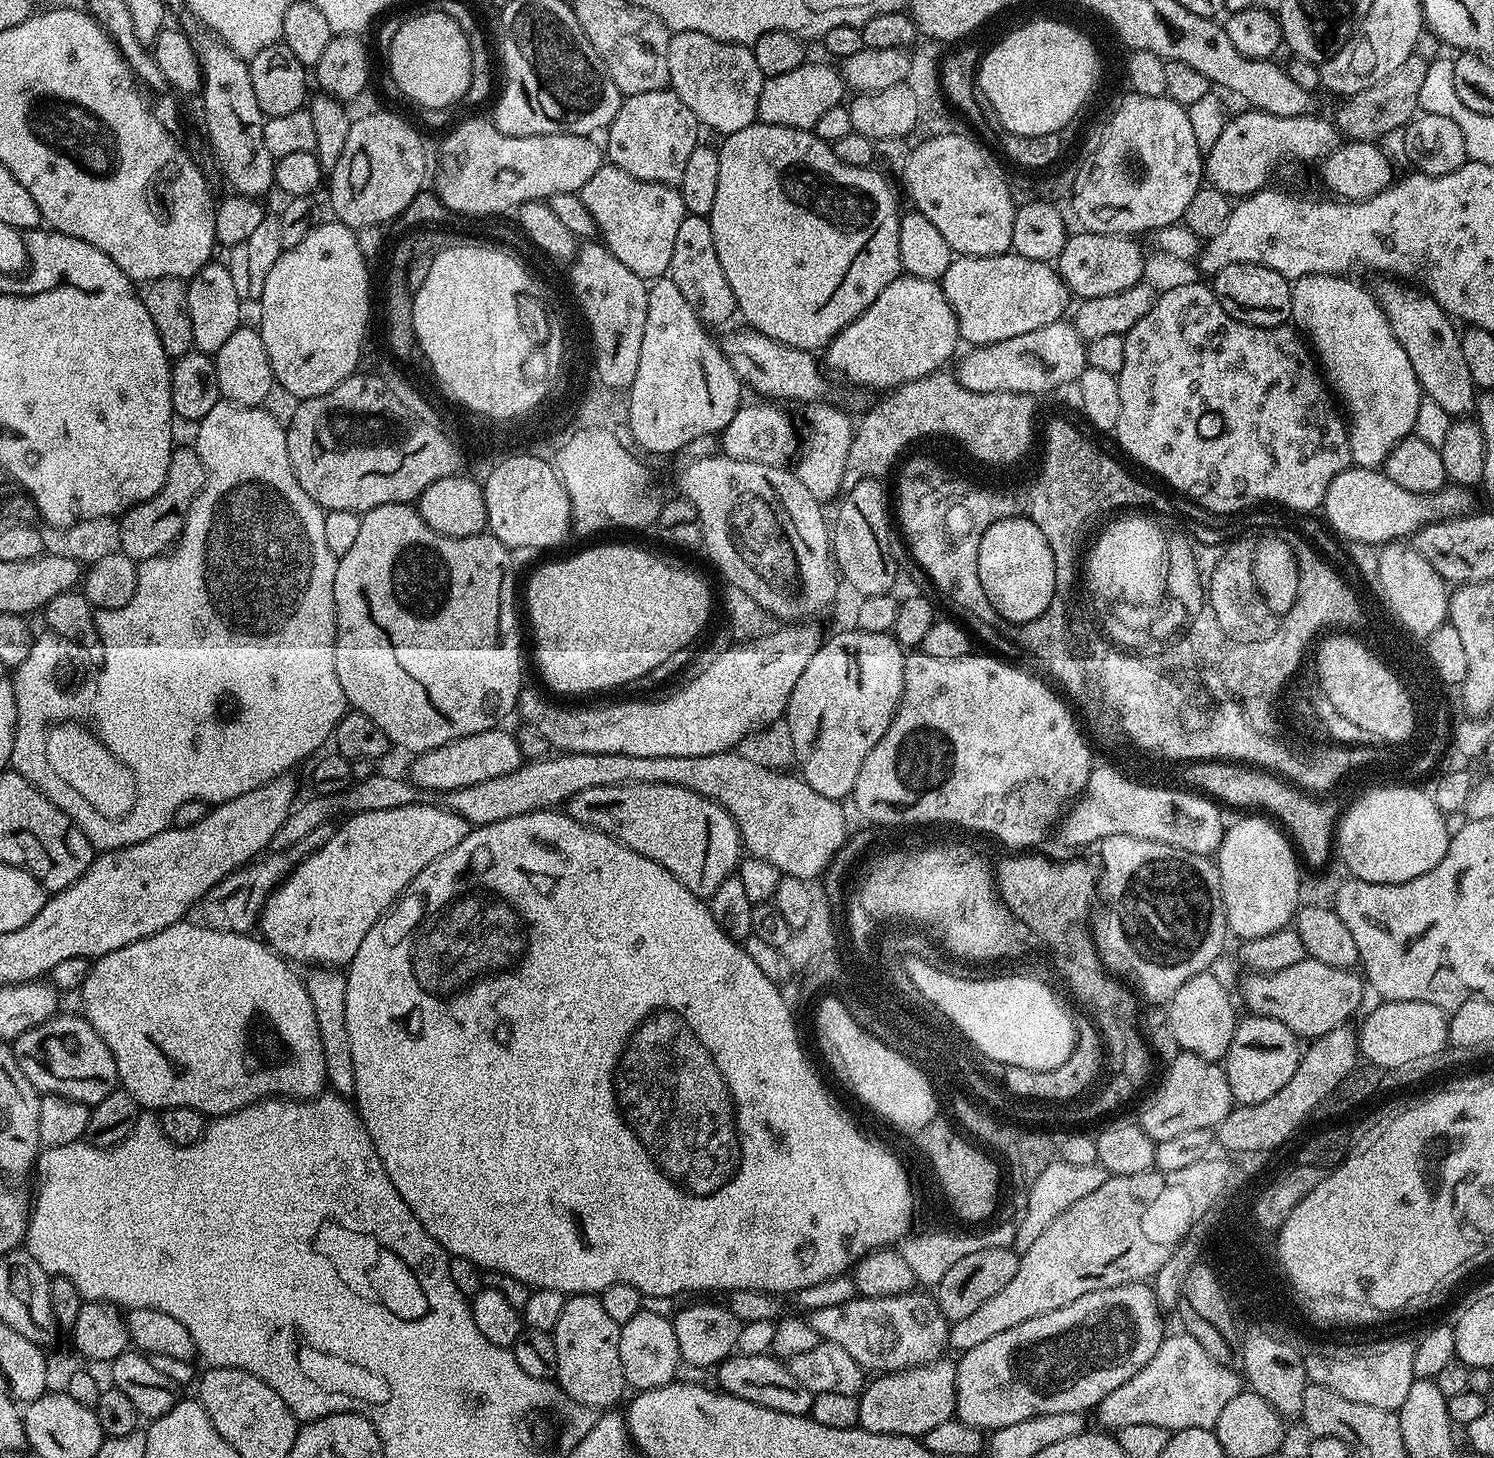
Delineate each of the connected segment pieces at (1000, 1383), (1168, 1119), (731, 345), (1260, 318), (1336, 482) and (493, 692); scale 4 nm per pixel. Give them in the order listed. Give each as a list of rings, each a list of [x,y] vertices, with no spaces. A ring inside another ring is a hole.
[[[1137,1282],[1134,1284],[1123,1284],[1106,1290],[1094,1290],[1090,1294],[1082,1294],[1082,1298],[1074,1298],[1070,1306],[1062,1306],[1062,1310],[1050,1310],[1050,1314],[1042,1314],[1038,1318],[1030,1318],[1030,1322],[1022,1322],[1018,1326],[1010,1326],[1010,1330],[1002,1330],[1002,1334],[989,1338],[974,1346],[974,1350],[963,1353],[956,1364],[956,1410],[955,1419],[981,1430],[995,1430],[1002,1426],[1014,1426],[1014,1422],[1026,1422],[1026,1418],[1038,1418],[1046,1414],[1066,1414],[1067,1412],[1083,1412],[1095,1409],[1097,1404],[1106,1398],[1118,1386],[1122,1386],[1134,1374],[1138,1374],[1158,1354],[1160,1343],[1164,1341],[1166,1329],[1162,1317],[1160,1303],[1156,1300],[1155,1291],[1147,1283]]]
[[[1181,1051],[1167,1065],[1171,1076],[1160,1094],[1159,1100],[1138,1116],[1138,1123],[1151,1140],[1174,1138],[1174,1134],[1186,1134],[1186,1130],[1215,1129],[1230,1114],[1234,1101],[1230,1094],[1230,1082],[1226,1082],[1223,1067],[1217,1061]]]
[[[741,326],[737,332],[726,333],[724,340],[721,339],[719,341],[719,345],[724,352],[724,357],[730,362],[736,377],[747,387],[749,384],[760,395],[757,397],[776,400],[779,400],[778,398],[781,397],[784,400],[804,400],[803,402],[820,402],[825,399],[825,369],[822,367],[822,364],[822,369],[820,369],[819,362],[815,360],[817,357],[813,353],[806,352],[802,348],[791,348],[785,344],[779,344],[777,340],[772,340],[769,336],[763,336],[761,332],[757,332],[747,326]]]
[[[1231,264],[1211,277],[1210,287],[1218,302],[1222,302],[1222,310],[1238,318],[1238,322],[1259,328],[1279,328],[1292,320],[1292,284],[1266,266]]]
[[[1349,466],[1330,482],[1324,495],[1322,513],[1328,524],[1348,542],[1368,543],[1377,546],[1403,541],[1418,529],[1439,520],[1452,520],[1473,511],[1472,496],[1467,487],[1449,483],[1430,494],[1416,494],[1390,482],[1383,471],[1374,468]]]
[[[411,503],[406,504],[387,504],[386,506],[378,506],[371,508],[369,512],[363,513],[360,525],[358,526],[358,538],[354,538],[354,546],[350,546],[350,550],[346,550],[346,554],[339,557],[336,565],[336,573],[334,574],[334,606],[336,607],[336,649],[334,650],[334,666],[338,670],[338,682],[342,682],[342,690],[346,694],[349,705],[355,711],[366,714],[366,718],[370,718],[370,722],[378,722],[378,726],[382,726],[382,730],[388,736],[389,741],[393,745],[396,744],[400,748],[405,748],[408,754],[419,754],[421,752],[429,752],[443,744],[449,744],[455,740],[461,740],[467,736],[473,736],[479,732],[485,732],[491,728],[497,727],[508,715],[517,711],[520,702],[520,693],[524,680],[524,664],[520,661],[520,628],[516,625],[516,604],[512,601],[512,591],[516,588],[516,572],[512,569],[513,553],[502,542],[498,542],[498,538],[494,538],[491,534],[481,534],[479,536],[467,536],[466,538],[454,538],[453,536],[443,536],[438,534],[430,526],[426,526],[426,522],[420,516],[419,511]]]

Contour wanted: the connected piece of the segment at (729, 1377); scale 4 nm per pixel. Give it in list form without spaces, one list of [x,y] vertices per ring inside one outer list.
[[[733,1354],[727,1356],[721,1364],[715,1365],[715,1372],[717,1380],[715,1383],[718,1385],[719,1391],[729,1392],[732,1396],[791,1416],[807,1416],[812,1411],[814,1394],[810,1390],[806,1390],[806,1386],[802,1386],[802,1382],[798,1382],[798,1378],[794,1378],[794,1374],[790,1374],[787,1363],[783,1359],[771,1354],[763,1356]]]

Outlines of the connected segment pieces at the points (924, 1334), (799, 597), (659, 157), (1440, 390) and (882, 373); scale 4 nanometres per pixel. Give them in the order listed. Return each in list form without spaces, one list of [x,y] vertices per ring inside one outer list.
[[[913,1290],[901,1296],[862,1296],[842,1306],[826,1306],[823,1310],[807,1313],[810,1326],[820,1335],[821,1341],[842,1346],[854,1362],[872,1374],[885,1372],[905,1372],[908,1368],[921,1368],[923,1364],[932,1364],[941,1359],[948,1348],[948,1329],[950,1321],[944,1317],[931,1295],[923,1296],[920,1290]]]
[[[723,454],[707,456],[706,458],[698,458],[697,460],[689,460],[683,465],[685,468],[681,470],[680,477],[677,478],[676,484],[680,487],[679,495],[685,500],[689,500],[694,506],[694,510],[698,510],[698,518],[702,522],[702,534],[704,542],[703,551],[708,551],[708,556],[712,559],[712,564],[725,576],[727,583],[739,590],[744,590],[764,609],[765,613],[777,616],[780,622],[796,622],[801,618],[808,618],[811,612],[820,612],[823,608],[828,608],[836,600],[836,580],[838,584],[838,572],[834,567],[834,557],[832,554],[832,541],[830,539],[829,521],[824,521],[824,512],[821,501],[814,498],[814,494],[810,494],[810,490],[806,490],[806,486],[802,486],[802,482],[797,478],[795,471],[789,470],[784,466],[775,464],[763,464],[762,462],[750,462],[749,460],[735,460]]]
[[[668,88],[646,90],[646,94],[621,99],[618,114],[614,114],[606,129],[606,160],[639,180],[676,186],[682,178],[682,170],[686,170],[690,153],[701,139],[700,132],[702,125],[694,110],[690,110],[676,92]]]
[[[1396,278],[1381,280],[1384,281],[1380,289],[1375,289],[1374,295],[1380,301],[1380,309],[1386,314],[1390,330],[1394,330],[1394,338],[1402,342],[1402,350],[1406,350],[1406,358],[1410,358],[1410,366],[1414,366],[1421,393],[1427,399],[1438,402],[1438,406],[1442,406],[1448,416],[1467,417],[1471,413],[1468,411],[1477,407],[1478,389],[1470,378],[1466,358],[1462,358],[1460,336],[1456,332],[1457,325],[1453,317],[1419,287]]]
[[[901,274],[894,282],[890,282],[890,286],[886,286],[886,290],[882,290],[882,294],[878,294],[878,298],[874,298],[872,305],[858,319],[850,322],[850,326],[846,326],[828,344],[827,367],[841,372],[850,383],[857,384],[860,388],[895,390],[901,384],[909,384],[918,378],[928,376],[931,372],[941,371],[947,365],[944,363],[952,355],[957,355],[956,344],[960,343],[956,315],[943,287],[935,280]]]

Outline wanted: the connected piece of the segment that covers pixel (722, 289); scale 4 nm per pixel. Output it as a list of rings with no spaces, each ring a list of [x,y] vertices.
[[[685,215],[674,237],[674,254],[670,254],[667,275],[674,286],[678,286],[682,298],[686,298],[687,311],[701,324],[724,324],[732,315],[737,315],[734,290],[730,290],[730,282],[726,282],[726,270],[722,270],[722,262],[718,262],[718,250],[714,250],[714,230],[709,217]]]

